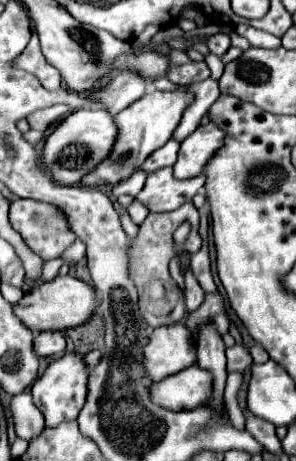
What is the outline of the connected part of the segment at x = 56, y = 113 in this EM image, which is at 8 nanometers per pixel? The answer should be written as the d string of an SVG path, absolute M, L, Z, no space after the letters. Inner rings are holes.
M53 106L53 108L45 108L45 110L37 110L35 114L31 114L31 116L27 116L25 120L29 122L29 126L33 128L33 130L45 130L55 118L59 118L59 116L63 116L65 112L71 112L67 106Z

